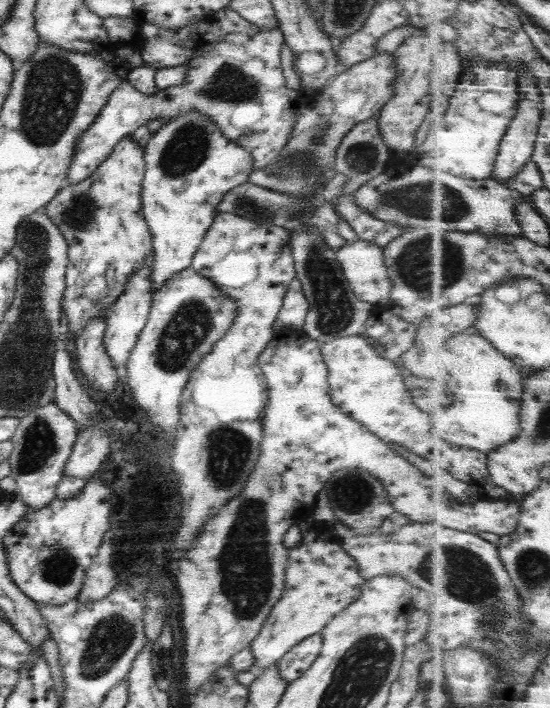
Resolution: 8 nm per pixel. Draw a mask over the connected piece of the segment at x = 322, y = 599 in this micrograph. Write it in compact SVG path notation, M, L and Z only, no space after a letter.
M323 522L317 523L305 535L301 536L297 545L288 548L288 564L285 572L285 583L280 600L272 607L268 618L263 622L260 632L249 644L251 653L254 655L254 668L259 672L270 668L298 642L321 632L322 628L329 623L346 606L352 604L361 594L362 587L366 584L362 578L356 561L348 556L348 553L339 544L332 544L326 537L326 528Z

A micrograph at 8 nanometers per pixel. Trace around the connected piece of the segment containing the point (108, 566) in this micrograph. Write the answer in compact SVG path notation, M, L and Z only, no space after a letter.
M110 529L104 535L99 551L86 571L81 591L76 598L83 604L90 604L108 596L117 586L116 572L112 564L114 554L112 537L112 529Z

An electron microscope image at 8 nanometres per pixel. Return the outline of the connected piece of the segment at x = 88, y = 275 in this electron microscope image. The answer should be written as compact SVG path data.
M132 134L128 135L116 144L110 156L101 162L87 179L63 186L57 196L54 196L54 200L50 200L48 205L43 207L44 213L60 230L69 246L66 288L61 305L62 315L69 320L70 332L74 339L78 339L80 331L91 318L109 310L111 303L124 292L132 273L136 273L142 267L142 261L153 252L152 236L142 214L141 188L145 173L143 150L144 148L132 139Z

